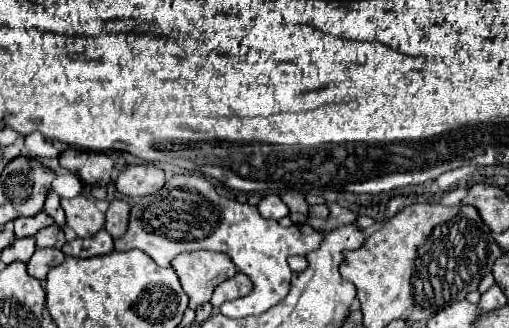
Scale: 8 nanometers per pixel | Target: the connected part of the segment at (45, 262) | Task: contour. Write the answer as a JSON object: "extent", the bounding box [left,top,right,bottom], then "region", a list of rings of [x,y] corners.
{"extent":[27,248,65,280],"region":[[[45,248],[45,250],[35,250],[35,254],[31,256],[31,260],[27,262],[27,272],[37,278],[37,280],[45,280],[47,272],[51,268],[55,268],[55,264],[61,264],[65,260],[65,254],[57,248]]]}

